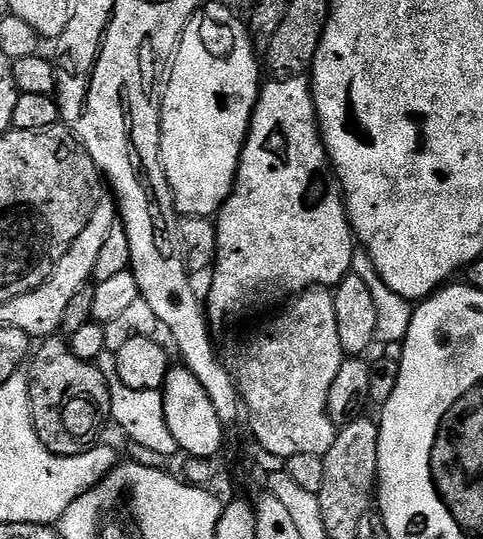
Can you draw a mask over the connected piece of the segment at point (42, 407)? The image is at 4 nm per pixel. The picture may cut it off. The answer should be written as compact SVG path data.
M50 337L36 348L27 367L29 400L39 441L52 455L82 455L98 442L111 409L111 393L96 363L80 359L61 337Z

